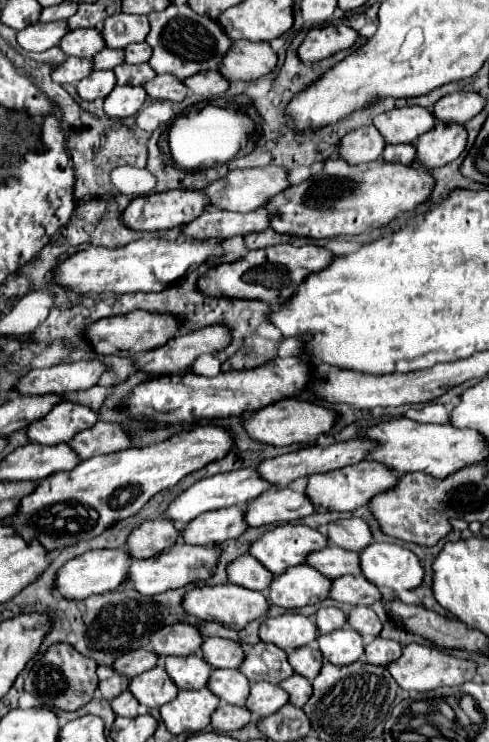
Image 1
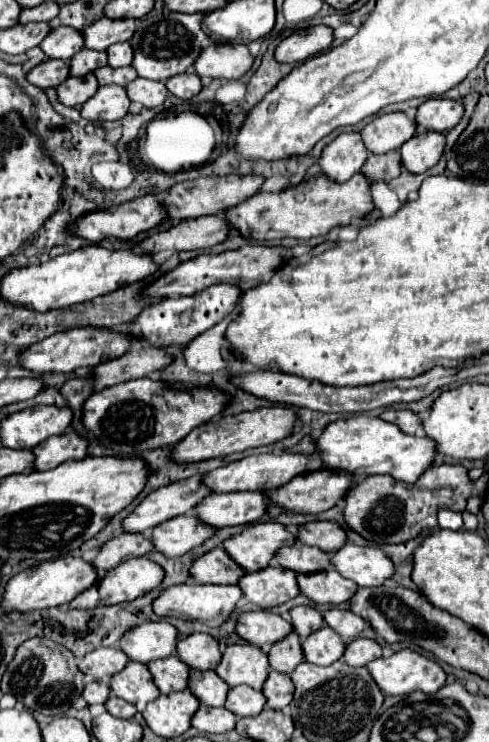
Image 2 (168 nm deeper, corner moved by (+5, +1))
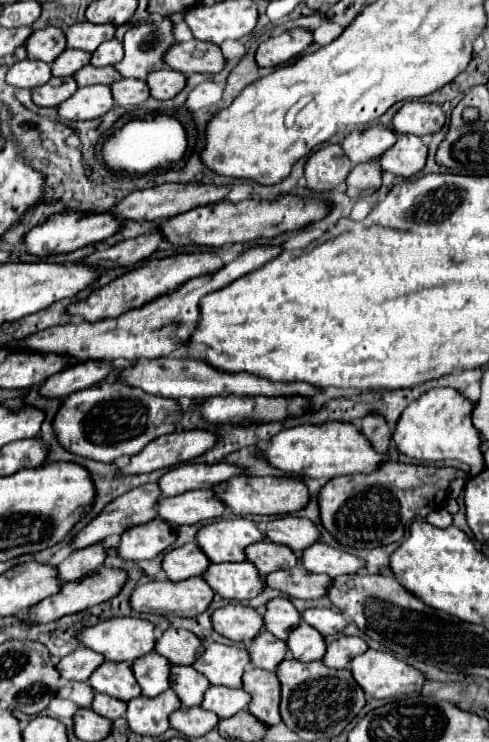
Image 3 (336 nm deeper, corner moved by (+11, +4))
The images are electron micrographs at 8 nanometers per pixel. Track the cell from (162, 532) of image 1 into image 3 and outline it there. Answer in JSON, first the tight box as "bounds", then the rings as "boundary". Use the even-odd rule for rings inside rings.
{"bounds":[58,543,108,583],"boundary":[[[102,543],[74,551],[66,561],[62,561],[58,565],[60,581],[64,581],[64,583],[78,581],[80,577],[86,577],[86,575],[98,571],[98,567],[102,567],[106,561],[106,551],[108,549]]]}

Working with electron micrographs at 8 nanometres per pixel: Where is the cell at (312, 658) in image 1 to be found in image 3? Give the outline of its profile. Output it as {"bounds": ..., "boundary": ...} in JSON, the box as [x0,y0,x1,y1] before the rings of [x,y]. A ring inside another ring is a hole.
{"bounds":[248,631,288,671],"boundary":[[[262,631],[252,641],[252,647],[248,651],[250,651],[250,659],[252,659],[254,667],[266,669],[266,671],[276,671],[276,665],[280,661],[284,661],[288,647],[286,647],[286,641],[280,641],[276,637],[272,637],[272,633]]]}

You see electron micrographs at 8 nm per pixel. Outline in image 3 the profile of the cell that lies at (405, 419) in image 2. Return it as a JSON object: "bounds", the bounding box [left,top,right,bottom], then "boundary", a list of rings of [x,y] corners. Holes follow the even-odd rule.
{"bounds":[362,413,392,451],"boundary":[[[368,413],[362,419],[362,433],[370,439],[376,451],[386,451],[392,441],[392,429],[388,421],[378,413]]]}

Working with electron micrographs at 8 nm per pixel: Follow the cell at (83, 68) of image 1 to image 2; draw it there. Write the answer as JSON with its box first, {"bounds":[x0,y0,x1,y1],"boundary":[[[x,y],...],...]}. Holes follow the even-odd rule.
{"bounds":[28,60,68,90],"boundary":[[[44,60],[38,66],[34,66],[28,72],[28,82],[46,90],[56,88],[56,84],[62,84],[62,80],[68,78],[68,62],[64,60]]]}

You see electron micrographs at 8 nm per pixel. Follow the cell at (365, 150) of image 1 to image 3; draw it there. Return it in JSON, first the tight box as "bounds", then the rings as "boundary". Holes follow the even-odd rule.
{"bounds":[304,145,352,193],"boundary":[[[326,145],[308,157],[304,177],[312,191],[326,193],[336,185],[342,185],[350,171],[352,163],[344,157],[342,145]]]}

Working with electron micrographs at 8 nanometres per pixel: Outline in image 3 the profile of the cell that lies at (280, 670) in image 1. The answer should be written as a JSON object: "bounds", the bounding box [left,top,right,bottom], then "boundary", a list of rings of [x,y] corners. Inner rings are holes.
{"bounds":[192,643,250,687],"boundary":[[[210,643],[192,667],[198,673],[202,673],[210,681],[210,685],[240,687],[248,663],[250,653],[246,649],[238,649],[234,645]]]}

